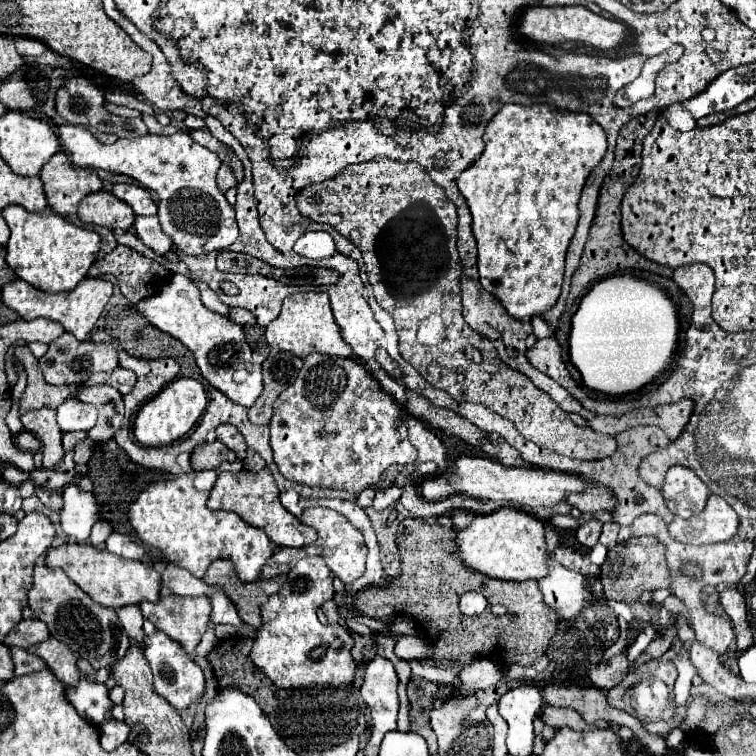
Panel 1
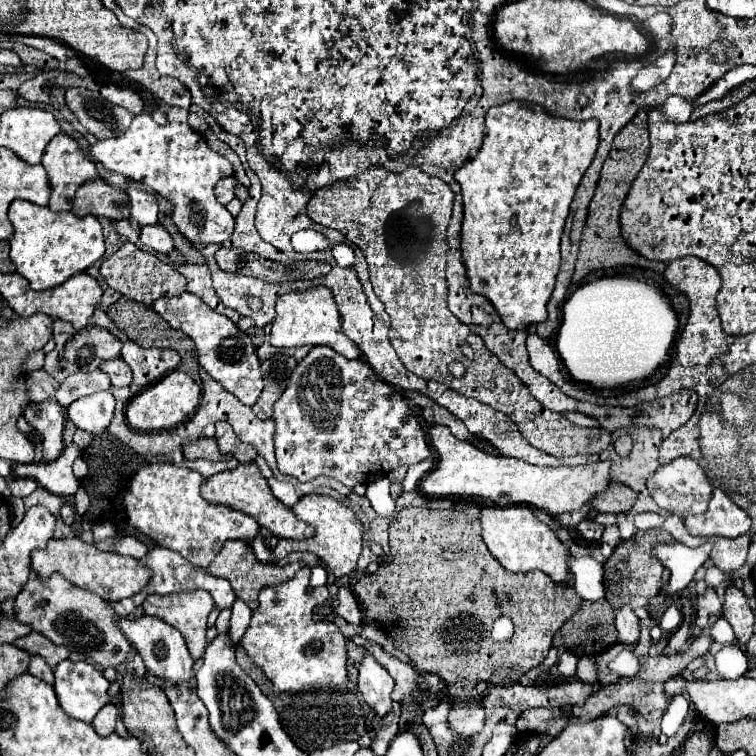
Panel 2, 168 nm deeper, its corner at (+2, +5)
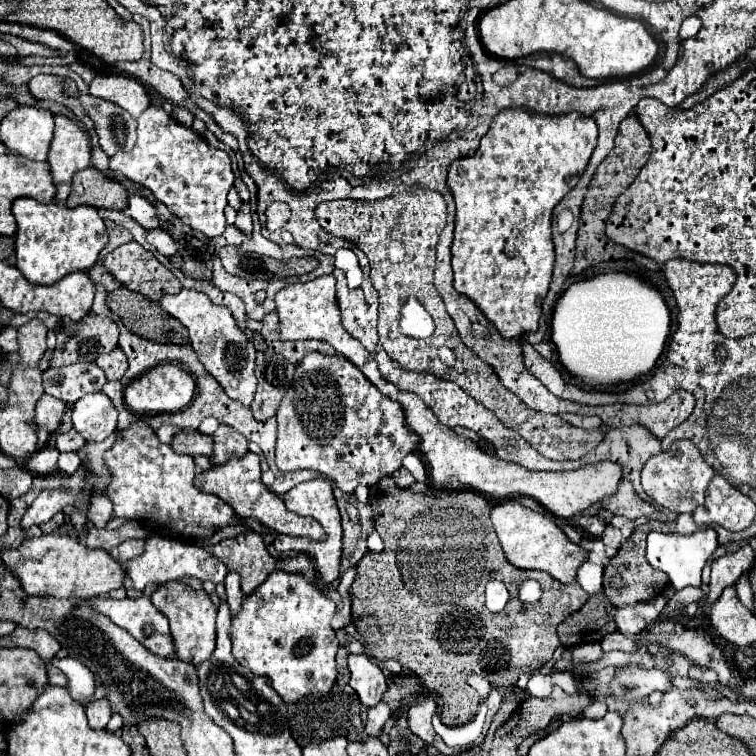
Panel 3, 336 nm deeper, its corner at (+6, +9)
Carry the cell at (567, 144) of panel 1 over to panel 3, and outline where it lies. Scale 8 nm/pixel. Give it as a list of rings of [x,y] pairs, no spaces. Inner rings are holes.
[[[505,109],[495,117],[475,155],[457,159],[449,165],[447,187],[457,205],[455,239],[451,245],[453,285],[481,309],[487,321],[493,323],[505,339],[517,339],[537,331],[541,301],[549,291],[555,261],[551,241],[553,207],[577,185],[595,145],[597,125],[587,115],[577,111],[565,115],[541,115],[527,109]]]

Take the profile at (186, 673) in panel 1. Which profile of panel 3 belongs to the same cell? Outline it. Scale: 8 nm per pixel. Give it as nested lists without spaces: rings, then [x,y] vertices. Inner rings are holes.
[[[97,597],[93,599],[91,607],[101,613],[101,615],[107,615],[115,625],[123,627],[127,633],[131,633],[141,645],[145,645],[151,653],[159,655],[159,657],[173,657],[175,655],[175,647],[173,647],[173,641],[171,641],[171,631],[169,631],[169,621],[167,617],[155,609],[155,605],[151,603],[149,597],[137,597],[137,599],[111,599],[111,597]]]

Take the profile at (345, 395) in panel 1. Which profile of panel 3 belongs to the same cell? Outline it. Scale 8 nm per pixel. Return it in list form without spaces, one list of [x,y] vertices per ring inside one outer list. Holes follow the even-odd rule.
[[[309,353],[305,361],[297,367],[293,385],[277,409],[277,467],[281,471],[315,469],[333,479],[333,483],[345,491],[353,493],[359,485],[371,487],[385,475],[391,475],[401,467],[407,453],[417,447],[419,437],[405,425],[405,415],[401,405],[385,397],[349,359],[343,355],[325,357],[321,353]]]

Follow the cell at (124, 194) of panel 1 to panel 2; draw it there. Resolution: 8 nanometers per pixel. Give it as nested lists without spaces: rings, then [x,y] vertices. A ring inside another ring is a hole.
[[[129,187],[127,195],[131,201],[131,219],[135,219],[139,225],[151,225],[157,221],[157,201],[151,193]]]

